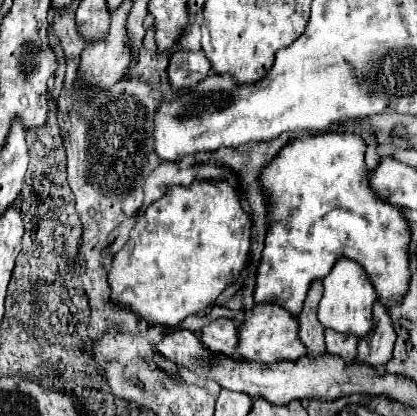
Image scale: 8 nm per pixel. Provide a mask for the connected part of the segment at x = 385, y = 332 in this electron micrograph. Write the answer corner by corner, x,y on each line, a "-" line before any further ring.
377,298
373,304
373,328
371,332
359,340
359,354
355,362
365,362
375,368
387,364
391,360
395,344
395,328
389,318
387,308

